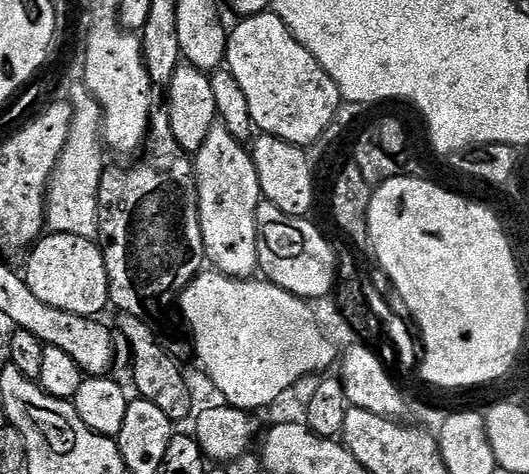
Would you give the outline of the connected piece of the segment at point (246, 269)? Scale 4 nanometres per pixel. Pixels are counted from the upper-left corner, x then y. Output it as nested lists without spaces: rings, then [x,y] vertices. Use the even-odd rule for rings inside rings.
[[[218,124],[208,132],[204,148],[193,155],[198,181],[198,215],[204,236],[205,261],[229,278],[254,278],[258,270],[258,225],[256,212],[264,199],[251,151]]]

